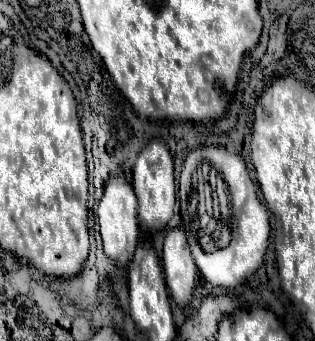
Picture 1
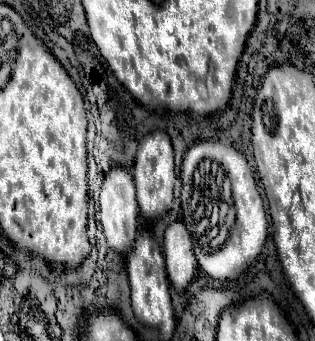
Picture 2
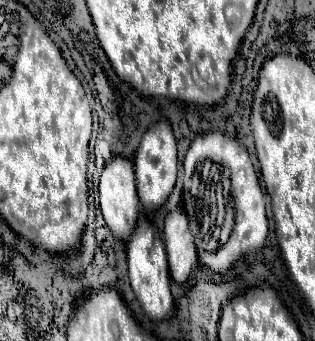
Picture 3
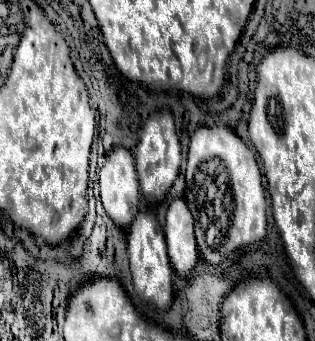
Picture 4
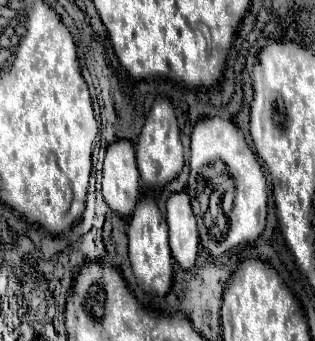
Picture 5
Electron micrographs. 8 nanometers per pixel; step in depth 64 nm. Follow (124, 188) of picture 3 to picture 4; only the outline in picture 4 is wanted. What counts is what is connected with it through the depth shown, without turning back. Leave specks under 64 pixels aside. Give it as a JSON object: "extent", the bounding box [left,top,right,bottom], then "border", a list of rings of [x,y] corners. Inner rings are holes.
{"extent":[98,148,140,232],"border":[[[114,148],[98,172],[98,182],[106,214],[126,232],[140,210],[140,186],[130,150]]]}

